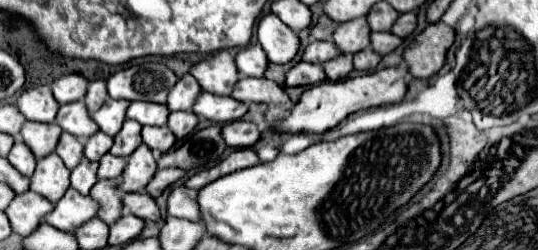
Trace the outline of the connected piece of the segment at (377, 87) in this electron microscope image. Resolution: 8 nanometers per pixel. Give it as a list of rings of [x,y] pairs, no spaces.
[[[397,66],[397,68],[383,68],[373,74],[347,78],[341,82],[321,82],[319,86],[313,86],[303,92],[301,100],[295,104],[289,118],[275,124],[275,130],[291,132],[291,134],[295,132],[319,132],[321,134],[321,132],[335,128],[341,120],[345,120],[353,112],[401,102],[407,92],[407,74],[409,74],[407,66]]]

